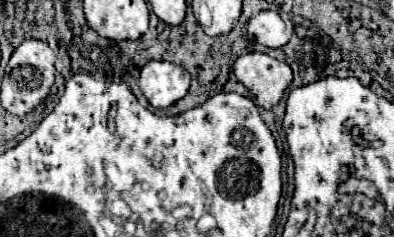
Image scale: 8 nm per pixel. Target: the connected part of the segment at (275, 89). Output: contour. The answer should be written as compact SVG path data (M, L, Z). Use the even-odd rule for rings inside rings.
M262 52L240 56L232 70L248 92L256 96L256 104L264 110L270 110L292 82L290 66Z

